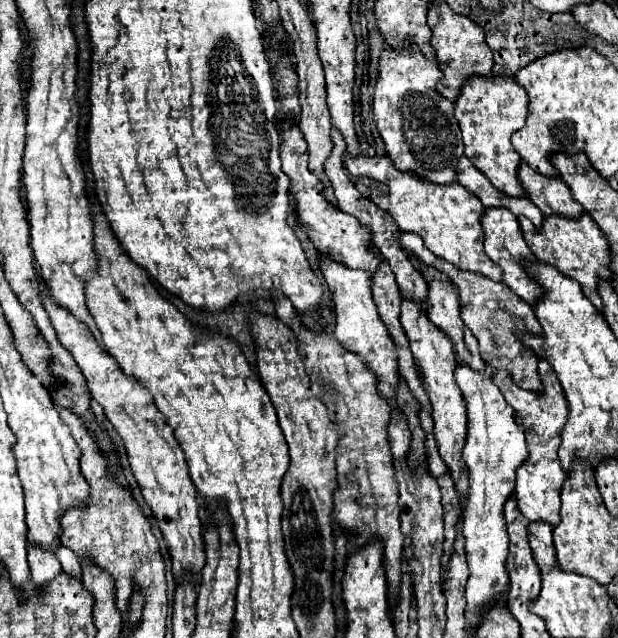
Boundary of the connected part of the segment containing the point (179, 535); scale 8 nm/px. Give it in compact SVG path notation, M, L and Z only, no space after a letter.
M41 281L43 285L43 293L41 293L41 299L43 299L43 307L57 331L57 337L61 341L61 345L73 355L75 363L79 365L81 373L85 375L85 381L87 381L87 387L89 387L89 393L91 397L103 407L105 411L105 417L109 419L109 423L117 429L119 437L123 439L123 445L127 449L127 457L129 457L129 463L131 463L131 469L133 469L133 475L143 491L143 497L147 501L147 505L151 507L155 519L157 519L157 525L169 545L169 555L171 555L171 561L173 561L173 577L175 581L179 583L179 577L183 577L183 573L187 573L187 569L191 567L191 581L195 581L197 585L201 583L201 569L205 565L205 555L203 555L203 533L201 533L201 517L199 517L199 503L197 503L197 491L191 483L191 477L189 477L189 469L187 469L187 461L183 457L183 451L179 449L179 443L175 441L175 435L173 435L173 429L165 423L165 417L159 413L159 409L155 407L153 403L153 397L151 393L139 385L139 381L131 375L125 375L123 369L119 367L119 363L99 345L99 341L95 339L91 327L79 319L75 319L67 309L63 309L49 293L49 289L45 287L45 283Z

